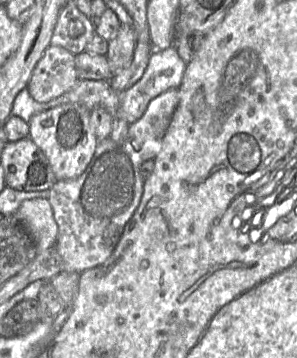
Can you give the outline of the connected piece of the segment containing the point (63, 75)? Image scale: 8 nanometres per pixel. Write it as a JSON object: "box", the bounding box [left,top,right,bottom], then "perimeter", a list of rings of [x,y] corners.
{"box":[28,45,78,103],"perimeter":[[[50,45],[33,70],[28,90],[34,100],[45,103],[68,92],[78,81],[75,55]]]}

